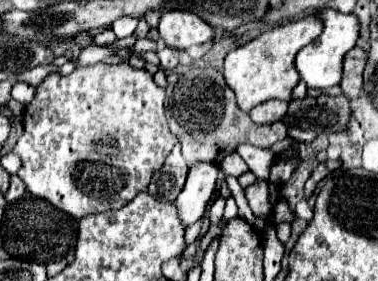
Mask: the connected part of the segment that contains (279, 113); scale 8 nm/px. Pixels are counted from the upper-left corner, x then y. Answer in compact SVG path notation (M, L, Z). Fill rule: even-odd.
M270 101L270 103L262 103L258 107L254 107L254 111L250 113L250 119L256 125L264 125L264 123L274 123L280 121L286 115L288 105L286 103L278 103L278 101Z

